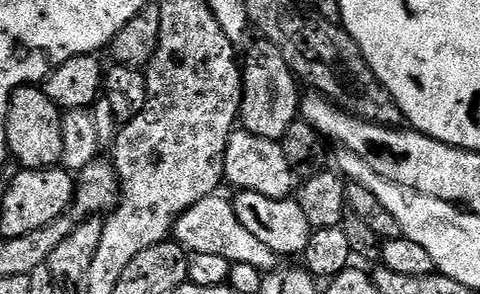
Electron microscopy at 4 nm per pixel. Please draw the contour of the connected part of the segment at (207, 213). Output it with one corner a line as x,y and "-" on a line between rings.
213,195
194,203
182,216
176,219
174,237
189,253
202,251
209,255
222,255
233,265
250,263
250,267
258,267
261,271
271,271
277,268
278,255
266,247
259,239
254,239
236,214
235,204
221,195

